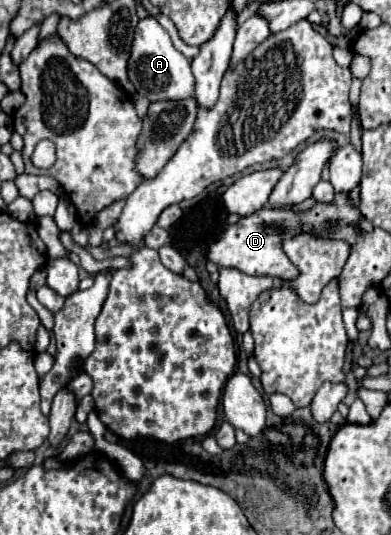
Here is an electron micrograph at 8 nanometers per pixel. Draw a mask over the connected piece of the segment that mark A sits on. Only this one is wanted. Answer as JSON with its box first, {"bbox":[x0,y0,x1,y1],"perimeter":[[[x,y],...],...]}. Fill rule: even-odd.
{"bbox":[128,17,194,101],"perimeter":[[[142,17],[134,31],[134,41],[130,47],[128,59],[128,79],[132,81],[134,89],[148,97],[150,101],[164,101],[164,99],[186,99],[194,95],[194,75],[190,73],[190,59],[186,59],[174,45],[166,29],[148,17]]]}

